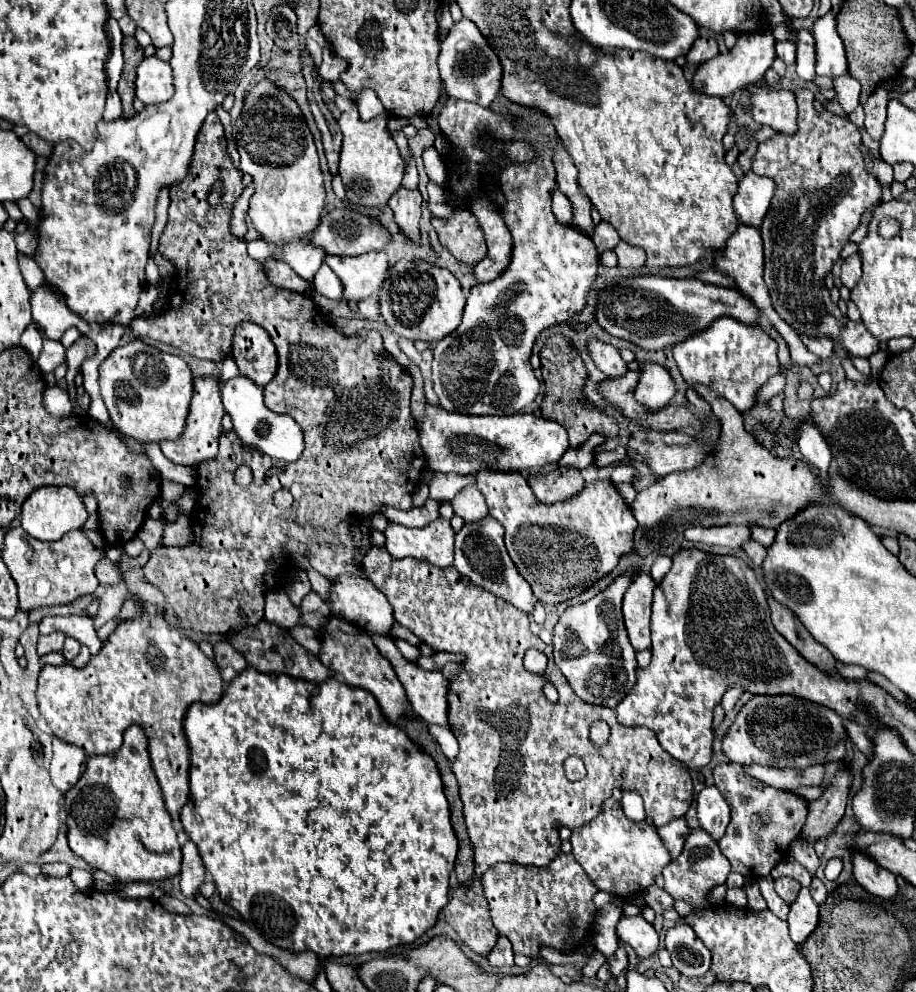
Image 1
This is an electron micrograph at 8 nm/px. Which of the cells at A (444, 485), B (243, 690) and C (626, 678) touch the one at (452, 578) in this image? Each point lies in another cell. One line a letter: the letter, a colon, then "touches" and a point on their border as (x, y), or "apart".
A: apart
B: touches (447, 902)
C: touches (570, 685)

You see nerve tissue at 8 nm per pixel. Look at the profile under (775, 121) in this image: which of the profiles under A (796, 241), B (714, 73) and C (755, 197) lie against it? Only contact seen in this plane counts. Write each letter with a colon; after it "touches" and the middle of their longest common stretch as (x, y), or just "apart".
A: touches (797, 117)
B: touches (754, 85)
C: apart

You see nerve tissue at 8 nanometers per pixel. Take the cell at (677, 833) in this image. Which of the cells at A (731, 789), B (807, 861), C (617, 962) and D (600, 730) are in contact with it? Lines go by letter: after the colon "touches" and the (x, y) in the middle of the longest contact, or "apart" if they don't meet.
A: apart
B: apart
C: apart
D: apart

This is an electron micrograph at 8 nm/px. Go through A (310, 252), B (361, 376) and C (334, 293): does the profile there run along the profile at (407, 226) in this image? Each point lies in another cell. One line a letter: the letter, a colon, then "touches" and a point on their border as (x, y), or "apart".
A: apart
B: apart
C: apart

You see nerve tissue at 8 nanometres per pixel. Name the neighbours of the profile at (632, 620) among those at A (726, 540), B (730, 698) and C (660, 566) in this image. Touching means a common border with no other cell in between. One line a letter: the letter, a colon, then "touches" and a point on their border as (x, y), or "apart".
A: apart
B: apart
C: touches (652, 579)

